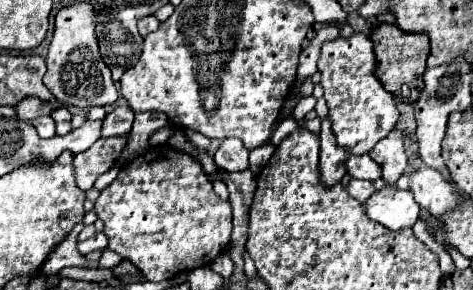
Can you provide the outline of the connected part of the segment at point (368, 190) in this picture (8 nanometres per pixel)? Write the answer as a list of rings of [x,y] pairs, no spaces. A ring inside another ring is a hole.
[[[352,179],[352,181],[348,183],[348,193],[354,195],[354,199],[358,199],[358,201],[366,201],[366,199],[372,195],[372,191],[374,191],[374,187],[372,187],[370,181]]]

